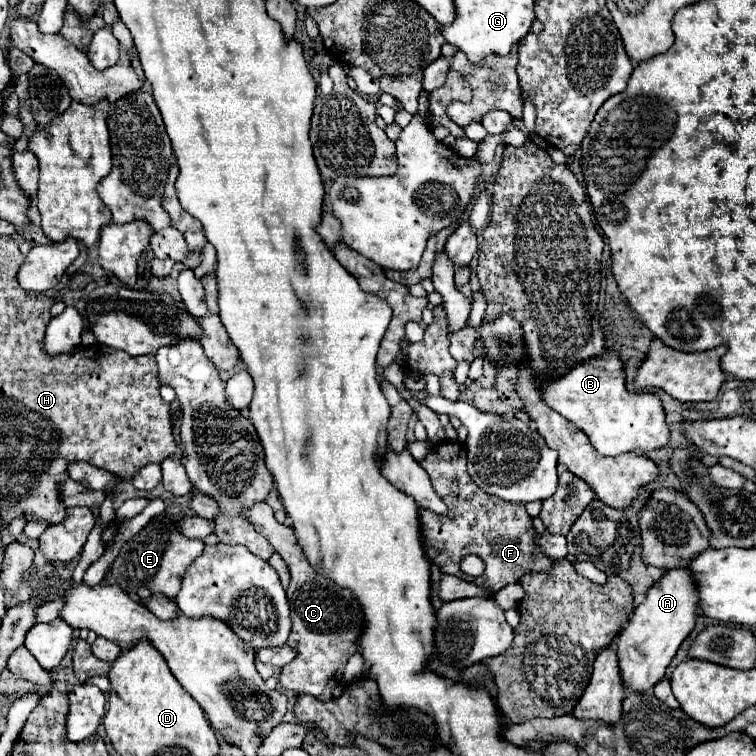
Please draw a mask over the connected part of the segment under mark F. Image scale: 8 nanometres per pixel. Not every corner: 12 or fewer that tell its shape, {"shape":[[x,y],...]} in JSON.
{"shape":[[459,442],[421,462],[447,516],[421,510],[445,574],[471,582],[499,592],[555,562],[525,506],[477,488]]}

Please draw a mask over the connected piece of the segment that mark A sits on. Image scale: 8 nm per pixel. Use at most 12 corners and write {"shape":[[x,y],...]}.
{"shape":[[687,564],[667,570],[615,644],[625,686],[653,688],[695,628]]}

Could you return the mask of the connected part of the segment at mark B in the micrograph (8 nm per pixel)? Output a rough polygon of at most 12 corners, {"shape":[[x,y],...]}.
{"shape":[[615,352],[541,384],[597,452],[669,444],[657,394],[631,394]]}

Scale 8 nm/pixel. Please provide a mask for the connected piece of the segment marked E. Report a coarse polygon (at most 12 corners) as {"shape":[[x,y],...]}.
{"shape":[[169,502],[157,520],[123,544],[105,582],[175,598],[183,572],[205,548],[175,522]]}

